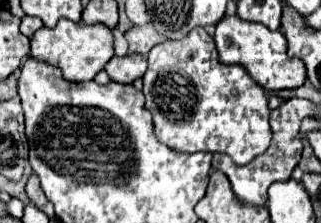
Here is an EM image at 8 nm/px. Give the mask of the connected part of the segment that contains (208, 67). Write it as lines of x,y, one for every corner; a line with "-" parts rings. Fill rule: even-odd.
195,27
185,39
181,41
165,41
155,45
147,55
147,73
143,75
143,95
145,107
153,115
155,135
161,143
171,147
177,153
197,153
197,151
211,151
211,153
225,153
237,165
247,165
257,155
265,153
271,141
269,129
269,109
267,109
267,93
255,85
239,69
239,65
219,65
215,53
215,41
207,35
205,29

